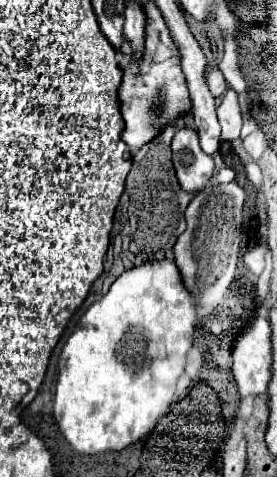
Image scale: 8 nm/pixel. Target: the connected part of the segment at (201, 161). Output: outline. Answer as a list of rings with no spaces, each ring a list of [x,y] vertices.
[[[192,128],[176,130],[172,138],[172,162],[184,190],[202,190],[214,174],[214,160],[202,151],[199,136]]]

